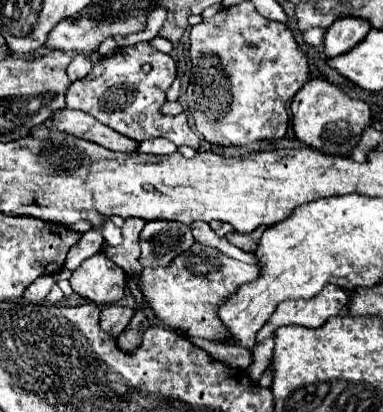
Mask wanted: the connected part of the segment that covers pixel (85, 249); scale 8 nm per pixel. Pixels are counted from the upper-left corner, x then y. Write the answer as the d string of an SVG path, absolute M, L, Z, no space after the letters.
M102 222L98 229L92 233L83 233L81 240L71 247L67 254L64 267L70 271L75 270L84 260L90 258L100 251L103 245L101 229L105 222Z

